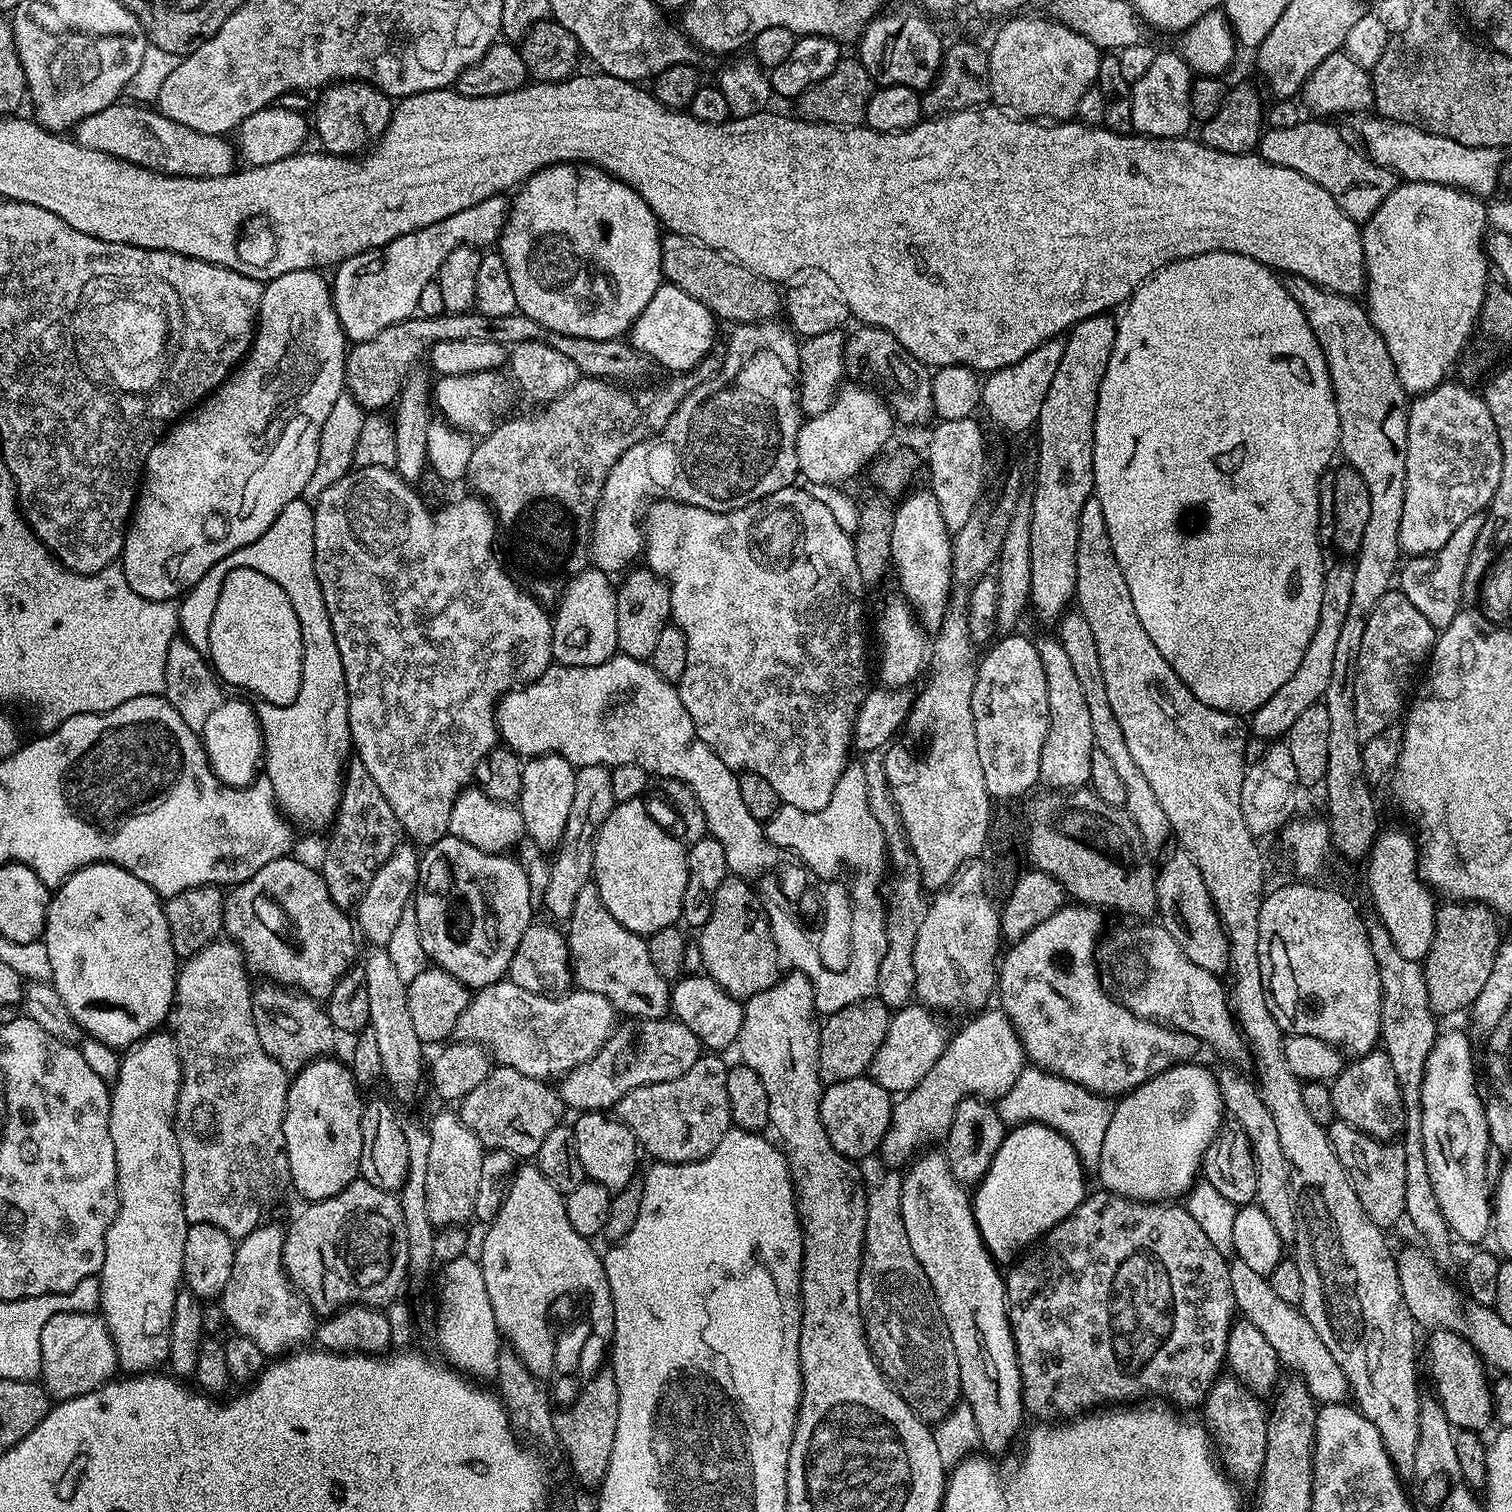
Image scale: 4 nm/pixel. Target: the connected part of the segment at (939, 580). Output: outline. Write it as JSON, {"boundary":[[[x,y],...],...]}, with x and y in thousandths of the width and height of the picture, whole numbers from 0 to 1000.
{"boundary":[[[610,321],[605,325],[601,325],[591,336],[591,353],[589,353],[589,364],[590,364],[590,376],[591,381],[595,383],[595,391],[597,392],[608,413],[614,419],[618,419],[626,409],[627,397],[630,393],[630,355],[626,345],[623,343],[623,337],[620,337],[620,329],[618,329],[616,322]]]}

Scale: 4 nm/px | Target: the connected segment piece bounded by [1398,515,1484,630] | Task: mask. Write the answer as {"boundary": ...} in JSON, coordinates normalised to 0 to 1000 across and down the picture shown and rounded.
{"boundary":[[[973,341],[959,353],[956,361],[954,364],[948,365],[946,368],[935,368],[928,371],[925,378],[925,389],[935,398],[935,401],[938,403],[943,411],[950,417],[959,414],[962,411],[962,406],[964,406],[966,403],[966,396],[967,393],[967,385],[970,382],[970,372],[972,372],[972,364],[975,364],[975,356],[981,347],[981,341]]]}

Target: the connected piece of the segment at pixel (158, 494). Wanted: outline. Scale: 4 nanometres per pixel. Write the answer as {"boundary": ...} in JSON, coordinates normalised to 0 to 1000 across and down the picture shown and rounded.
{"boundary":[[[203,177],[202,179],[194,179],[192,181],[187,181],[184,184],[177,186],[174,188],[175,194],[172,198],[172,208],[167,223],[167,229],[164,235],[159,239],[153,248],[146,255],[143,259],[135,263],[132,269],[119,276],[110,286],[106,289],[106,292],[99,298],[99,300],[95,306],[94,319],[91,323],[91,330],[89,334],[89,338],[86,342],[85,352],[82,354],[82,364],[81,366],[81,375],[83,380],[83,385],[89,393],[91,393],[97,397],[116,397],[119,396],[124,389],[129,390],[132,383],[147,369],[155,366],[160,361],[173,356],[176,351],[184,343],[184,340],[190,336],[192,332],[199,330],[202,319],[210,306],[211,288],[213,287],[213,282],[216,276],[220,271],[224,262],[229,259],[228,253],[228,237],[229,235],[229,223],[228,217],[222,207],[222,203],[220,202],[220,192],[216,185],[214,185],[211,179]]]}

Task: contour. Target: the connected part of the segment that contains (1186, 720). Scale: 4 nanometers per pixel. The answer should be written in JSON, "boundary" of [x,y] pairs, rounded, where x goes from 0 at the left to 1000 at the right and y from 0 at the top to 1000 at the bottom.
{"boundary":[[[721,329],[718,335],[716,335],[716,341],[713,343],[712,371],[713,382],[710,397],[713,403],[721,411],[721,417],[724,419],[726,435],[729,437],[729,448],[731,448],[731,460],[734,461],[737,475],[739,475],[739,480],[742,480],[742,486],[745,487],[745,493],[747,493],[750,504],[753,504],[758,517],[761,517],[761,521],[763,522],[769,536],[771,536],[775,553],[780,555],[780,560],[786,563],[792,573],[802,599],[807,605],[810,617],[812,619],[812,640],[813,646],[815,646],[813,666],[829,701],[831,698],[833,725],[843,739],[848,763],[854,775],[854,795],[857,803],[856,833],[861,843],[861,858],[859,864],[866,877],[869,877],[872,885],[874,885],[877,893],[880,893],[882,901],[888,903],[888,909],[890,909],[896,926],[897,923],[896,931],[899,936],[906,940],[909,949],[914,951],[923,973],[927,975],[933,974],[939,951],[938,935],[940,928],[939,918],[937,916],[938,876],[927,858],[922,825],[918,823],[918,820],[915,818],[917,817],[916,813],[906,808],[903,800],[901,800],[901,795],[898,795],[898,790],[888,769],[885,769],[885,763],[882,763],[880,758],[878,745],[869,742],[861,729],[861,715],[853,708],[853,705],[851,705],[851,683],[847,681],[840,668],[839,658],[835,649],[835,639],[832,636],[832,604],[837,592],[836,569],[831,562],[831,556],[824,546],[820,535],[821,517],[824,510],[823,477],[822,479],[819,473],[803,470],[803,467],[792,464],[792,462],[787,459],[782,448],[776,446],[774,438],[769,435],[766,427],[761,425],[761,419],[755,417],[755,411],[753,411],[753,406],[750,406],[747,390],[745,388],[745,382],[739,374],[739,369],[737,369],[737,361],[734,361],[729,332],[724,329]]]}

